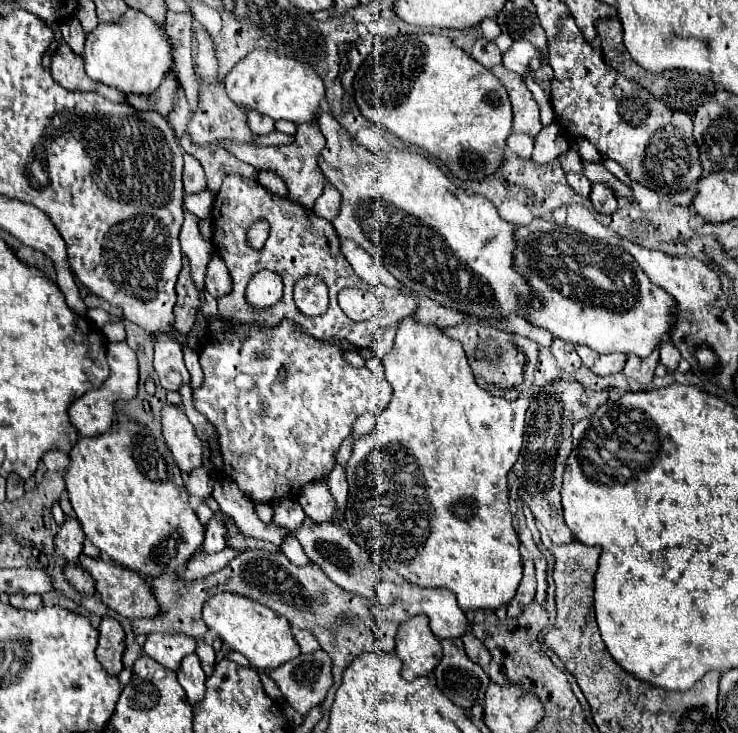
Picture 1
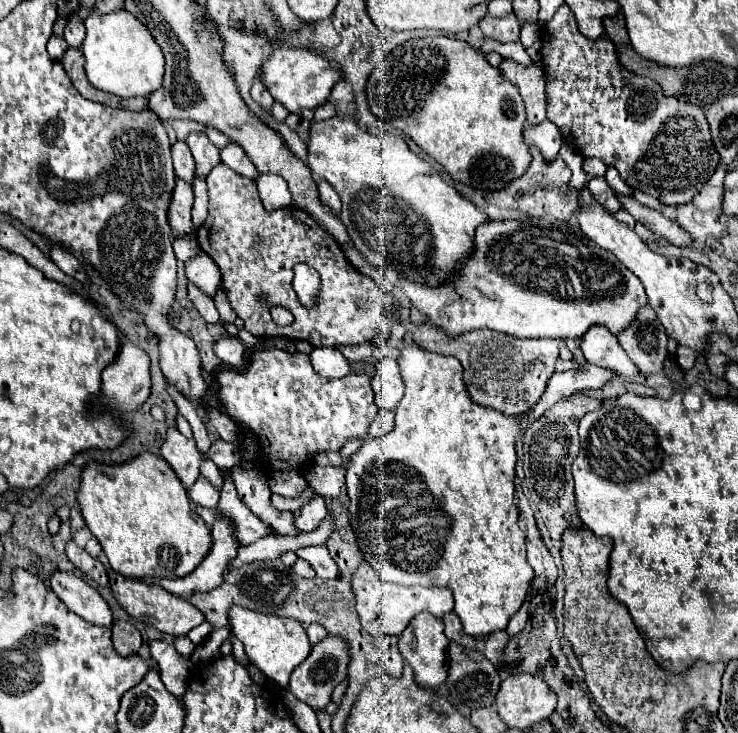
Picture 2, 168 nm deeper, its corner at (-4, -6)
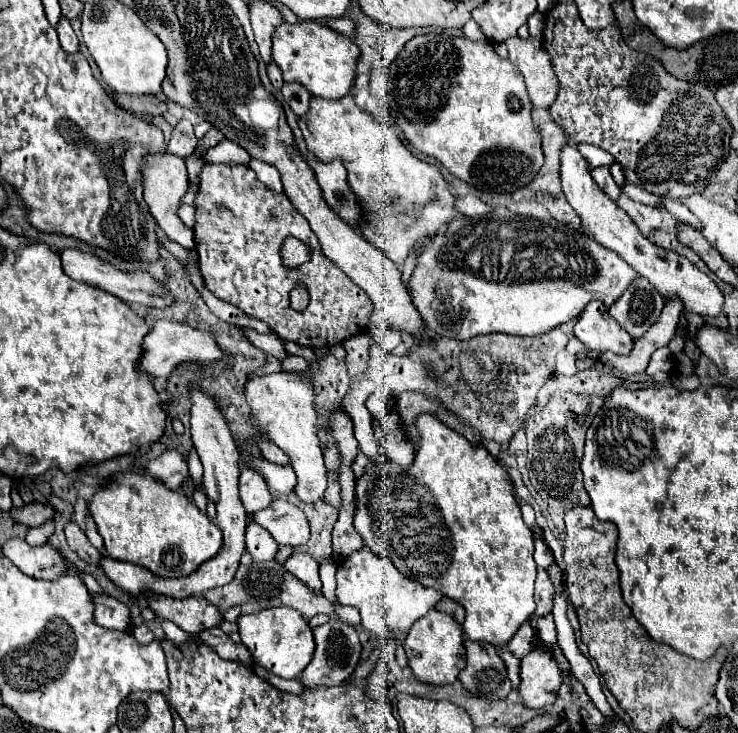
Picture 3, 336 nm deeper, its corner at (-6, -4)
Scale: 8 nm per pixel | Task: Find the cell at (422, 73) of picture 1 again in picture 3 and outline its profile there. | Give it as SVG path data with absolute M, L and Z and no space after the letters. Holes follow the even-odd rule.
M422 34L406 42L390 64L388 110L402 128L406 140L426 156L438 160L450 174L482 192L514 192L526 186L544 162L540 132L530 118L530 98L522 74L510 60L500 58L488 42L472 42L456 36Z

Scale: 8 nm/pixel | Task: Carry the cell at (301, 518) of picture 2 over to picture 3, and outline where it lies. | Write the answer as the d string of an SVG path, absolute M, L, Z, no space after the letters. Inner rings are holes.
M282 498L272 500L264 512L256 512L254 522L264 526L280 546L288 544L296 548L306 544L310 538L310 524L306 514Z

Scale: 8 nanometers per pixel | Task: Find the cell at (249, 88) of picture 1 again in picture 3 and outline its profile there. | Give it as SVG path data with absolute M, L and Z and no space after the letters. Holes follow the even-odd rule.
M304 20L300 24L282 24L272 36L272 58L280 68L284 82L298 82L312 96L342 98L352 92L358 46L320 22Z

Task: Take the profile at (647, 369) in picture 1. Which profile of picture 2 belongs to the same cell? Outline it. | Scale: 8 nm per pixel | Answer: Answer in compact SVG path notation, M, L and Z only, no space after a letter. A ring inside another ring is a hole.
M648 304L640 308L632 324L620 332L618 342L644 374L656 374L664 368L668 338L656 312Z

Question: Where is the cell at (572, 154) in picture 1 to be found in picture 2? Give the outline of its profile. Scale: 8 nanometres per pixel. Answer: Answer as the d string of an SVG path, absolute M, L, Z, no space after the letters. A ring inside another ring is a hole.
M586 158L586 162L584 162L584 170L586 170L588 178L592 178L592 176L604 176L604 174L606 174L606 168L608 168L608 166L606 166L602 160Z

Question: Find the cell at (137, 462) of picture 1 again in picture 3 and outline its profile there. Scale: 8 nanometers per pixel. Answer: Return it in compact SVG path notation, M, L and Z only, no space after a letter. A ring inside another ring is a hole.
M146 472L114 474L88 502L88 510L110 558L144 566L162 578L188 576L222 546L220 528L190 504L184 492L166 490Z

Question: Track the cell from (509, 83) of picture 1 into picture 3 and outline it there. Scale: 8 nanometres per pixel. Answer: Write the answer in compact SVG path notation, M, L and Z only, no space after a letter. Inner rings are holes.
M510 38L506 42L508 46L508 60L518 66L522 72L528 94L532 100L534 108L550 108L554 98L556 98L556 76L550 68L550 56L544 50L542 42L536 38L530 40L520 40L520 38Z

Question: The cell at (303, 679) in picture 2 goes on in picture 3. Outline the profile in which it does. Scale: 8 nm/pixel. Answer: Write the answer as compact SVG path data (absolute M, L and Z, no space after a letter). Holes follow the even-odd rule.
M330 620L318 628L314 628L314 642L316 642L316 650L314 650L314 658L312 662L306 666L306 670L300 676L300 682L306 688L314 688L314 686L340 686L358 666L360 660L360 638L358 632L340 622L340 620Z

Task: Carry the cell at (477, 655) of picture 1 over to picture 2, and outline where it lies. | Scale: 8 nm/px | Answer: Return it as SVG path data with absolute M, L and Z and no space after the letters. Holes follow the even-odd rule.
M454 612L446 614L442 620L444 620L444 624L446 624L446 630L444 630L444 632L446 632L448 640L452 640L452 642L456 642L456 644L464 644L466 648L474 648L476 640L472 640L472 636L468 636L468 634L462 630L460 618L456 618Z

